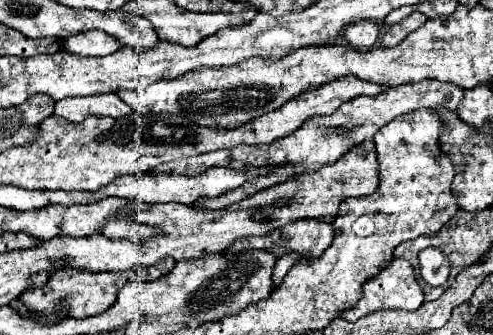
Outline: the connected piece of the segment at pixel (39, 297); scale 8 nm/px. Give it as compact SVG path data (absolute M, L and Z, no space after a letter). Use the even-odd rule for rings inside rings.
M166 257L159 260L155 266L136 266L127 272L89 272L89 270L63 268L63 270L57 270L51 274L45 288L27 290L21 300L29 310L37 310L37 312L51 312L57 308L57 304L67 304L71 318L89 318L89 316L101 314L103 310L113 306L117 300L119 288L123 288L127 282L133 282L135 276L138 281L153 281L161 274L168 274L174 266L173 258ZM165 266L169 266L169 270L165 270Z

